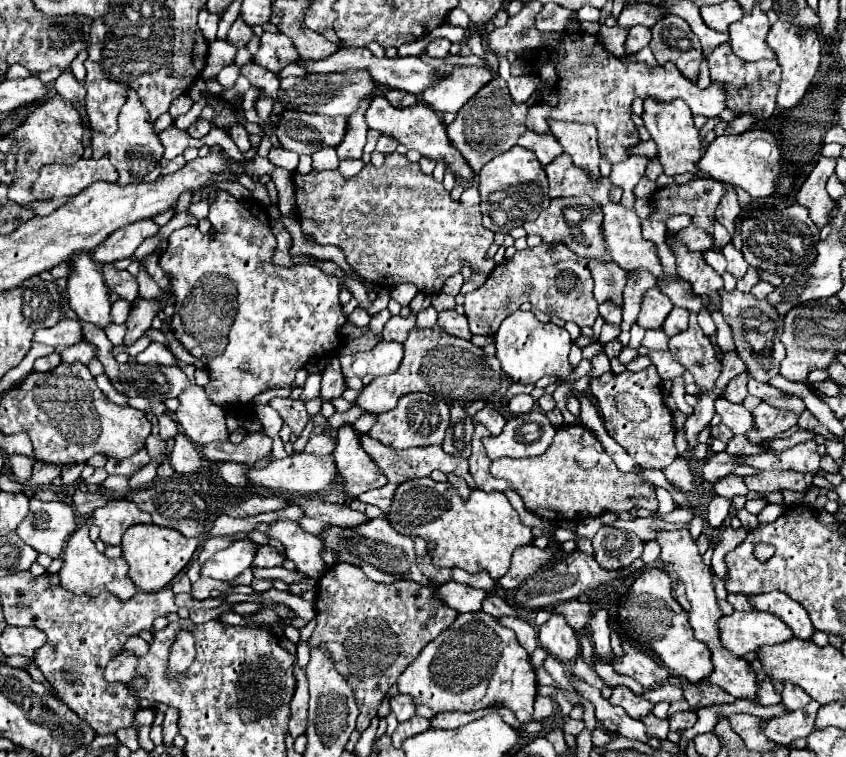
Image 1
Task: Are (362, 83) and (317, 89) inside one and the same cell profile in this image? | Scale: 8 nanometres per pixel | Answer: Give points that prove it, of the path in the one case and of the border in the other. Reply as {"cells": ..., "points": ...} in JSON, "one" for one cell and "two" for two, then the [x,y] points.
{"cells":"one","points":[[356,87]]}

